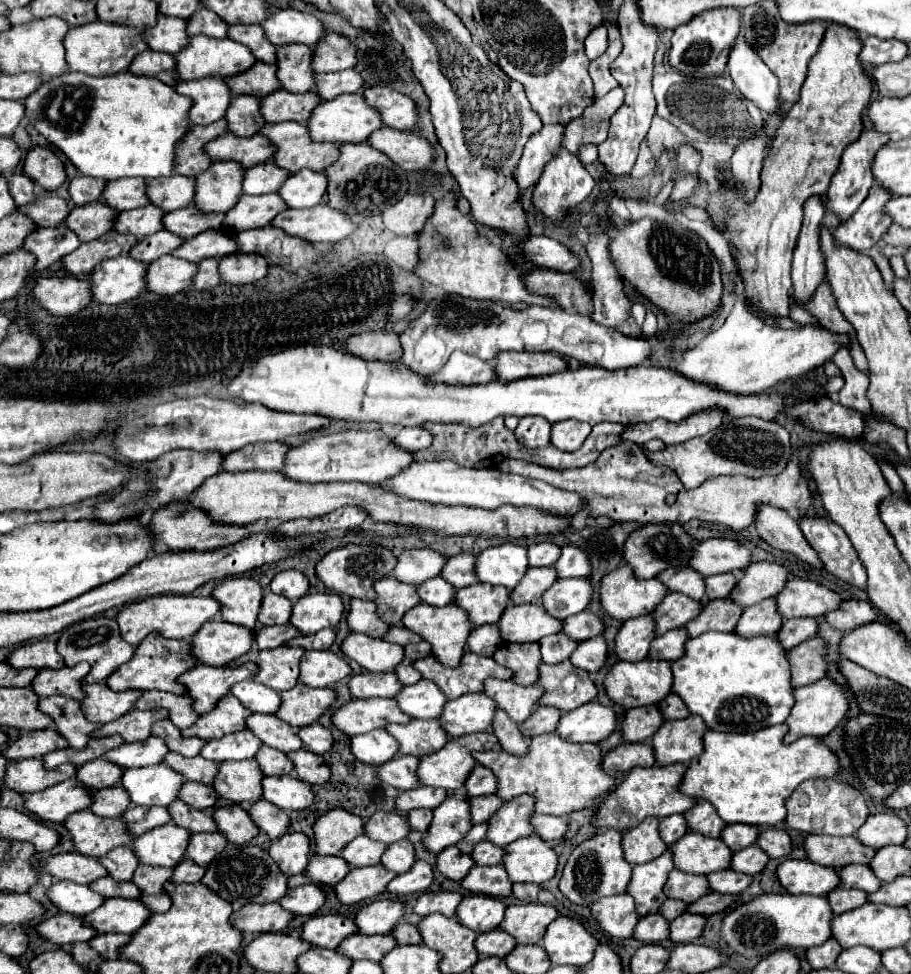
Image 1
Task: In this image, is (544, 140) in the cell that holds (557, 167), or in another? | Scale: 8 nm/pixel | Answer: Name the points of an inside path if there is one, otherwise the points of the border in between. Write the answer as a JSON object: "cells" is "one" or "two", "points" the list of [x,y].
{"cells":"two","points":[[534,187],[540,181],[544,166],[553,157],[555,157],[558,148],[561,147]]}

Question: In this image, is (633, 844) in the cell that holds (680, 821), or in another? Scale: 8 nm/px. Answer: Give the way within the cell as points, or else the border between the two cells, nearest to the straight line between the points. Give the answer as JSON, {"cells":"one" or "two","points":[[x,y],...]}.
{"cells":"two","points":[[661,819],[659,825],[660,836],[663,838],[663,841],[669,847]]}

